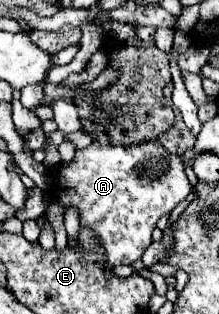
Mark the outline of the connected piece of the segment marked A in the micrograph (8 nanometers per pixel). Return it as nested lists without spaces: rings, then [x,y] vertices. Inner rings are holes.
[[[92,142],[84,150],[76,150],[76,156],[68,164],[60,164],[56,172],[56,200],[64,206],[76,206],[80,210],[80,224],[90,226],[98,238],[100,244],[106,250],[106,262],[110,266],[120,264],[132,264],[142,258],[144,250],[152,244],[152,230],[160,216],[170,214],[178,202],[182,202],[188,192],[190,184],[184,174],[184,164],[176,154],[166,152],[160,144],[148,142],[148,144],[136,144],[136,146],[100,146],[98,142]]]

